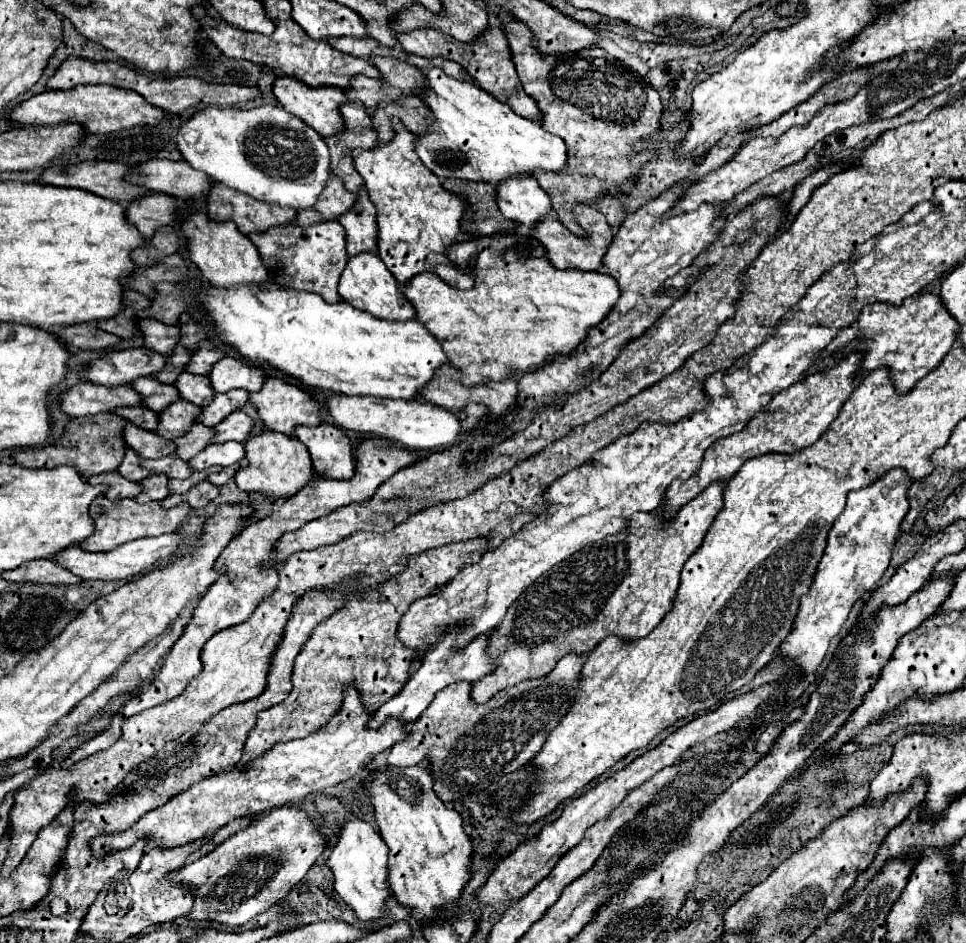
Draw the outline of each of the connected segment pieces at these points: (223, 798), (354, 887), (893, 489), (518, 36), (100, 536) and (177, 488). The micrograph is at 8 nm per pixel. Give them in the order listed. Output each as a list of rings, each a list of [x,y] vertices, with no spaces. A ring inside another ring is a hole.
[[[346,686],[340,710],[314,734],[300,740],[276,742],[268,752],[252,760],[246,770],[234,768],[190,786],[188,790],[170,798],[168,804],[144,814],[122,834],[92,838],[92,854],[96,858],[104,858],[110,852],[130,848],[136,844],[136,840],[150,840],[158,848],[184,846],[196,840],[214,842],[216,832],[236,818],[252,818],[276,806],[298,804],[312,792],[322,792],[350,780],[362,770],[362,766],[366,766],[366,762],[370,762],[370,758],[392,748],[394,742],[406,738],[408,734],[406,726],[398,726],[398,722],[386,722],[382,730],[366,730],[368,720],[370,714],[360,704],[360,694],[352,686]]]
[[[318,796],[316,810],[326,814],[328,824],[336,826],[336,820],[344,820],[344,826],[338,830],[338,844],[334,846],[328,866],[334,872],[334,890],[340,898],[354,910],[360,922],[370,922],[388,916],[386,900],[392,896],[388,884],[388,846],[380,838],[380,834],[366,822],[358,820],[348,806],[344,806],[338,798]]]
[[[894,468],[864,490],[852,490],[848,494],[844,512],[834,520],[828,532],[828,542],[816,568],[814,582],[810,584],[808,594],[800,598],[794,626],[778,648],[778,654],[782,658],[796,662],[800,674],[798,684],[788,688],[786,692],[788,702],[798,700],[800,694],[810,686],[810,680],[814,678],[820,662],[826,656],[832,636],[840,632],[854,602],[870,592],[886,572],[892,548],[900,532],[900,524],[908,512],[906,492],[911,484],[901,468]]]
[[[498,12],[498,18],[502,20],[520,82],[542,112],[544,130],[566,142],[568,160],[562,170],[534,170],[532,174],[552,198],[558,220],[572,234],[582,234],[582,228],[572,220],[572,206],[576,202],[598,200],[610,186],[626,190],[632,174],[654,154],[642,148],[642,140],[660,130],[660,96],[634,70],[598,46],[578,52],[542,54],[530,46],[530,30],[518,18],[508,12]]]
[[[98,496],[92,504],[90,504],[90,518],[94,520],[94,532],[90,538],[80,542],[82,550],[88,552],[108,552],[124,542],[130,540],[138,540],[144,536],[160,536],[160,534],[168,534],[178,530],[178,526],[182,526],[184,518],[190,512],[188,504],[178,504],[170,510],[164,510],[160,506],[160,502],[146,502],[146,504],[138,504],[136,500],[114,500],[110,502],[106,496]]]
[[[214,466],[212,470],[202,470],[202,472],[194,472],[190,478],[184,478],[184,480],[168,480],[168,488],[170,488],[170,492],[176,492],[176,494],[186,494],[192,486],[196,486],[198,482],[202,482],[202,480],[206,480],[208,478],[208,474],[212,474],[212,472],[218,472],[220,468],[218,466]]]

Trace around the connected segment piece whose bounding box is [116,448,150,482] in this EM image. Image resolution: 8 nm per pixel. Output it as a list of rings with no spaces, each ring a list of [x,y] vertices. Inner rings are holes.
[[[130,448],[126,450],[126,454],[124,454],[124,460],[122,460],[122,464],[116,468],[116,472],[118,472],[120,476],[124,476],[126,480],[130,480],[130,482],[140,482],[142,478],[146,478],[146,476],[150,474],[148,470],[144,470],[144,468],[140,466],[138,454],[134,456]]]

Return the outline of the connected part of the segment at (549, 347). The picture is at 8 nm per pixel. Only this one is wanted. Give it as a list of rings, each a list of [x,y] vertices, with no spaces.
[[[496,234],[494,238],[474,238],[474,240],[468,240],[468,242],[456,242],[456,244],[452,244],[446,250],[446,258],[450,262],[454,262],[454,266],[458,266],[458,270],[462,270],[462,272],[474,272],[474,288],[472,290],[450,288],[436,274],[418,274],[418,276],[414,276],[414,280],[410,278],[410,282],[406,286],[402,286],[400,290],[402,290],[402,296],[412,302],[412,306],[416,310],[416,320],[422,322],[434,334],[434,338],[438,338],[438,342],[440,342],[442,350],[446,352],[450,364],[460,370],[460,382],[462,384],[480,384],[480,382],[486,382],[486,380],[502,380],[506,376],[510,378],[510,376],[514,376],[514,372],[532,372],[532,370],[538,370],[538,368],[546,366],[546,362],[552,362],[554,356],[572,352],[580,342],[586,340],[588,328],[596,326],[612,310],[612,306],[620,298],[618,284],[608,274],[574,270],[574,268],[570,268],[570,270],[558,270],[558,268],[550,266],[546,254],[542,252],[542,246],[538,246],[538,242],[534,238],[528,238],[528,236],[522,236],[522,234]]]

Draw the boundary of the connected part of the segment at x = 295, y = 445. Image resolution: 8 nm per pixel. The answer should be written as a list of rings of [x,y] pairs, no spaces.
[[[262,430],[260,434],[250,434],[244,440],[244,448],[246,448],[246,460],[250,464],[246,468],[238,470],[234,476],[240,490],[262,492],[270,500],[278,500],[278,498],[294,496],[312,478],[310,454],[308,454],[306,446],[294,436]]]

